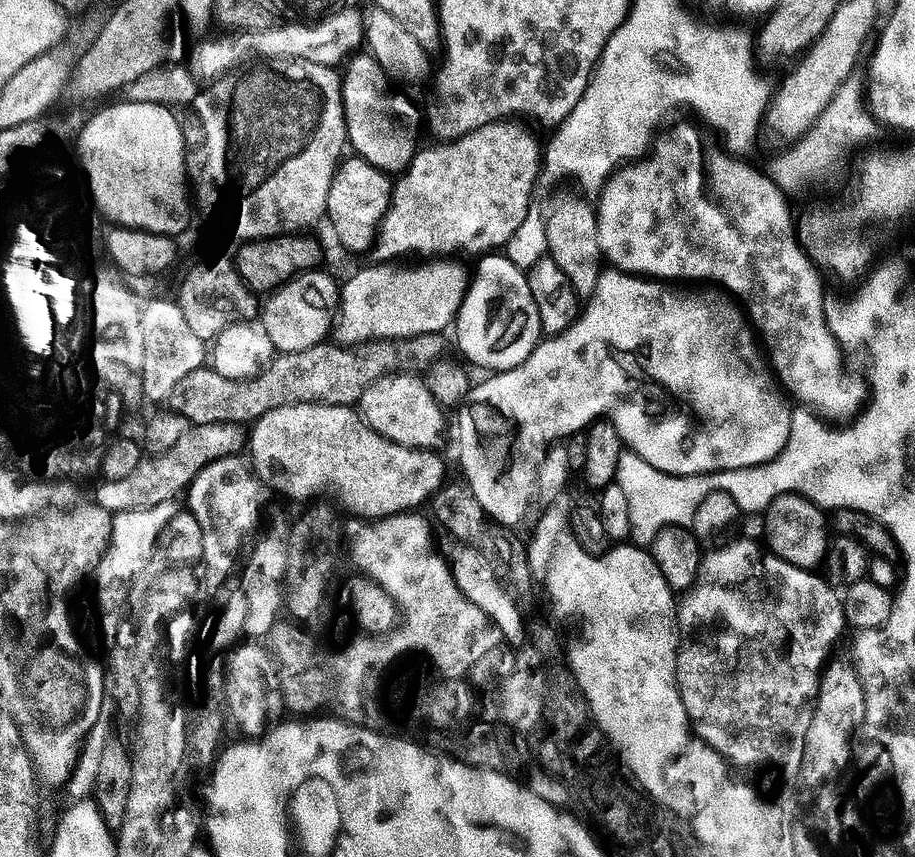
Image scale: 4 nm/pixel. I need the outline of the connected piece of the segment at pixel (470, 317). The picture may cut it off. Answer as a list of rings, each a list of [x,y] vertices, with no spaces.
[[[488,254],[479,261],[480,269],[471,277],[454,325],[465,358],[480,368],[489,368],[487,371],[492,374],[522,366],[542,339],[538,306],[525,269],[502,255]]]

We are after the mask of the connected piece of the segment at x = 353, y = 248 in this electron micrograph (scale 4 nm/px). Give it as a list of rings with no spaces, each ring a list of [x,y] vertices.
[[[359,158],[345,159],[337,168],[336,177],[332,180],[326,220],[333,224],[333,232],[345,253],[372,252],[381,224],[391,208],[393,185],[394,180],[389,173]]]

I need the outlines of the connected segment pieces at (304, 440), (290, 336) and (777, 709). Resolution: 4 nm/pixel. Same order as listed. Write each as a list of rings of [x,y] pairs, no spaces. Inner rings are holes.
[[[295,404],[294,406],[282,406],[270,414],[266,414],[257,420],[250,430],[250,448],[252,444],[252,456],[250,455],[250,464],[254,469],[255,475],[261,484],[272,488],[276,492],[281,492],[284,496],[289,496],[292,500],[315,501],[317,498],[324,498],[329,492],[332,496],[340,499],[339,507],[345,513],[353,512],[356,516],[368,520],[364,522],[379,522],[388,519],[390,516],[402,516],[411,513],[413,510],[420,510],[424,503],[431,501],[436,493],[445,487],[444,479],[448,476],[448,468],[444,465],[444,460],[439,451],[424,451],[422,449],[407,448],[401,444],[394,444],[382,438],[382,434],[375,432],[373,428],[364,421],[363,415],[352,406],[330,406],[329,404]]]
[[[324,270],[302,272],[281,285],[263,301],[262,323],[277,353],[298,354],[325,343],[333,331],[340,310],[341,285]]]
[[[736,538],[724,548],[709,551],[704,557],[704,565],[700,568],[700,583],[683,597],[678,608],[678,619],[686,633],[686,647],[680,653],[680,690],[685,706],[692,718],[707,731],[704,733],[709,744],[733,765],[741,764],[744,768],[769,768],[777,772],[788,784],[800,784],[808,776],[808,743],[813,743],[814,729],[818,724],[818,705],[820,703],[820,687],[826,669],[828,652],[824,648],[832,648],[840,640],[846,629],[846,604],[840,596],[816,572],[807,572],[798,566],[790,566],[777,556],[766,554],[759,543]]]

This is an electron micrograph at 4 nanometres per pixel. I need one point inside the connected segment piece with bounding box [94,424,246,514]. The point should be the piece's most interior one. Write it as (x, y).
(159, 479)

